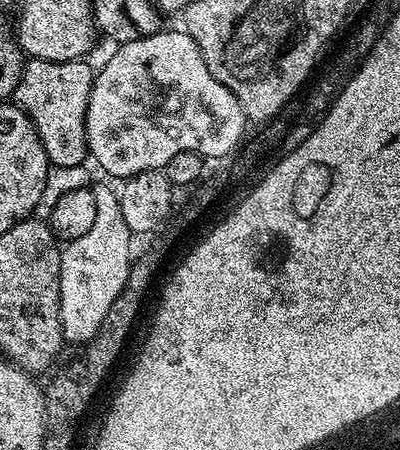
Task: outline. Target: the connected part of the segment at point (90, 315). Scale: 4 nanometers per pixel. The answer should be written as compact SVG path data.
M99 181L90 186L96 202L97 216L92 229L70 240L62 248L61 259L61 323L64 340L85 345L99 331L111 305L123 292L131 271L131 239L133 233L121 214L116 188Z

